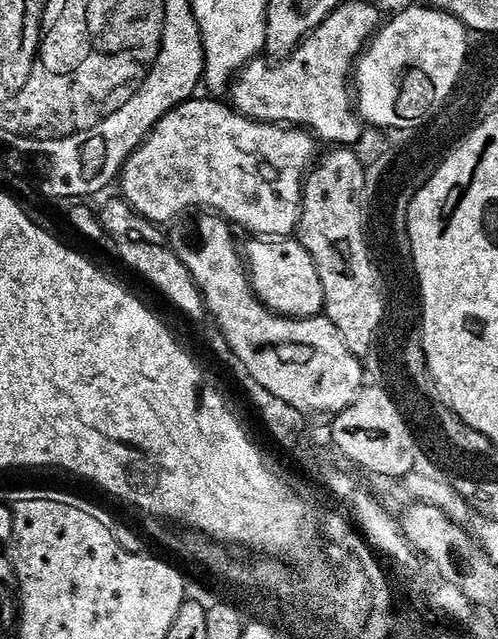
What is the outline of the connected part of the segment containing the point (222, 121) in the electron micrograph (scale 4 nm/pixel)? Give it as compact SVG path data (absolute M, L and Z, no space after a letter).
M193 96L180 106L176 106L169 112L166 117L159 122L149 133L147 138L140 143L139 148L129 156L128 162L125 163L124 169L120 171L118 179L119 193L123 200L128 202L143 218L155 224L163 224L171 218L179 219L187 206L200 206L196 208L207 208L209 211L215 212L219 217L227 220L229 223L235 224L237 227L245 226L252 233L252 236L263 236L268 240L284 240L289 236L295 235L296 226L300 222L300 195L304 185L305 177L310 169L310 164L315 163L318 158L316 154L316 146L318 142L309 131L303 128L285 128L280 124L271 122L255 122L252 118L244 118L241 114L237 114L231 105L220 103L220 100L213 100L211 97L200 98L201 96Z

